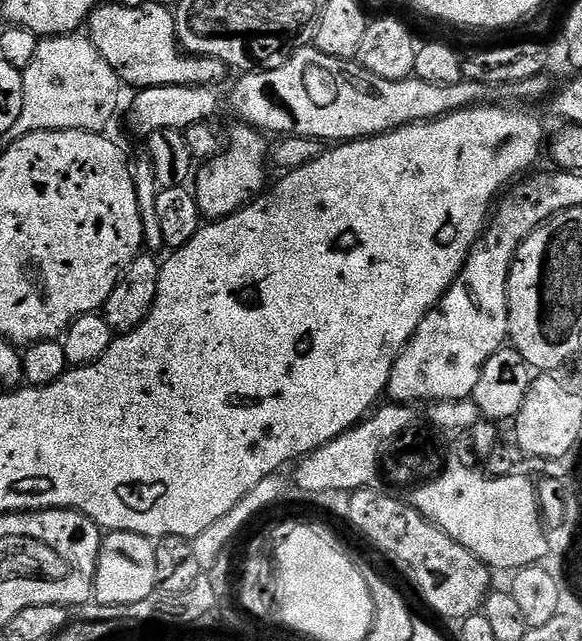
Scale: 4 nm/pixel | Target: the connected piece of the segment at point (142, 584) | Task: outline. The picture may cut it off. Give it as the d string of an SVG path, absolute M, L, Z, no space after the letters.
M108 532L100 546L96 567L94 600L110 606L130 606L130 602L149 600L158 588L158 558L155 543L133 532Z

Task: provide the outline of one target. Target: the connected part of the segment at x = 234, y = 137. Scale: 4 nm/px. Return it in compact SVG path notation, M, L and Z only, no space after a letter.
M241 126L241 127L242 128L236 128L233 130L233 132L230 132L230 137L224 151L221 152L220 155L215 156L214 159L207 161L207 163L205 163L203 167L201 167L201 168L204 168L201 170L201 172L199 169L199 171L195 173L194 185L196 184L196 188L194 187L194 195L195 195L196 201L198 202L198 206L200 207L201 217L207 218L209 221L221 220L223 216L232 216L235 214L235 212L239 212L241 208L248 207L248 205L251 204L252 201L255 200L257 196L261 195L261 193L265 191L266 185L269 183L268 172L266 169L264 169L264 160L266 164L266 159L269 157L269 154L270 154L269 141L267 142L264 141L264 140L267 140L265 133L249 126Z

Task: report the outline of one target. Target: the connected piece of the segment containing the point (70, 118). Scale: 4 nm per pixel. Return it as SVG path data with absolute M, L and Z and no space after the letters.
M84 34L49 36L34 50L34 62L22 69L24 97L22 114L12 132L61 132L82 130L103 133L116 116L120 104L122 81L119 74L102 58L102 54Z

